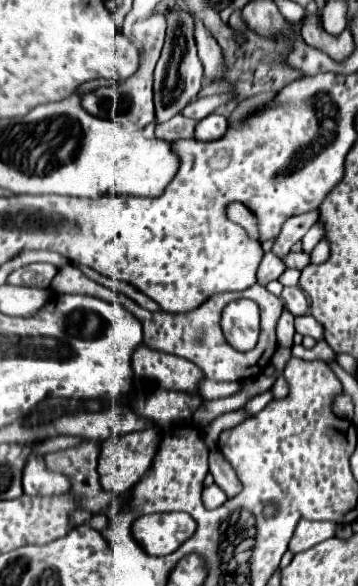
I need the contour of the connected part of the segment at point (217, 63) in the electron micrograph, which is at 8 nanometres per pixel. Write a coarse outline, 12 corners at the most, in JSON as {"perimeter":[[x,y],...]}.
{"perimeter":[[196,19],[198,57],[206,81],[224,77],[224,55]]}

